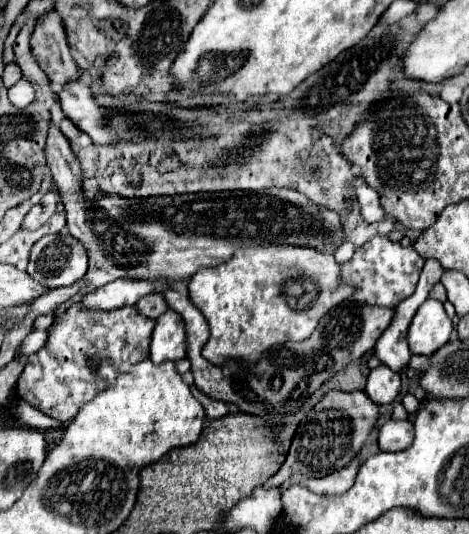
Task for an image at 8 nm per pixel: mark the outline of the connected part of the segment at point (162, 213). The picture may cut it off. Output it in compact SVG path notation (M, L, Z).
M50 125L46 163L66 207L70 235L88 251L86 285L102 287L120 277L132 279L190 279L200 267L216 267L234 255L234 249L250 245L300 245L334 253L344 243L340 215L312 205L294 189L218 191L152 199L124 199L100 195L88 199L82 193L80 165L68 139Z

